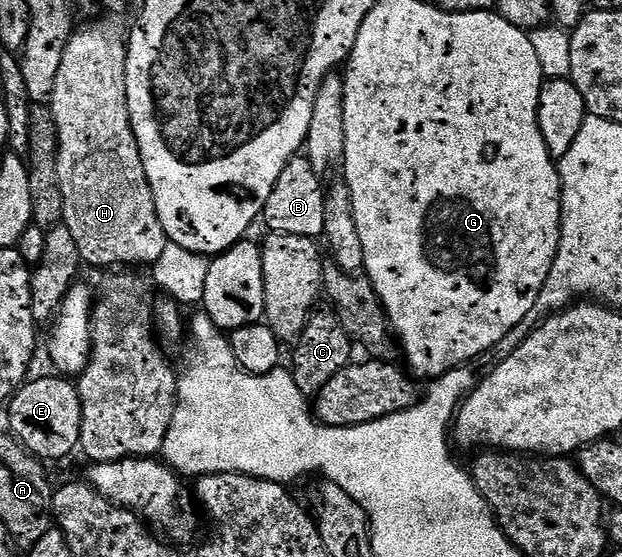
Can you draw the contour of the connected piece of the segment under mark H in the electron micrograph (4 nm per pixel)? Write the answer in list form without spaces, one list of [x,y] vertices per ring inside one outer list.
[[[98,19],[95,23],[90,23],[86,28],[75,30],[70,36],[70,40],[66,42],[66,48],[64,49],[64,61],[60,61],[60,73],[56,73],[56,89],[52,89],[52,97],[48,104],[50,111],[54,115],[56,121],[56,129],[58,130],[58,180],[60,181],[60,189],[62,190],[62,196],[64,197],[64,213],[62,214],[64,220],[64,226],[70,230],[72,237],[76,240],[76,249],[80,249],[80,257],[83,264],[89,265],[90,263],[94,267],[110,267],[106,269],[114,269],[117,263],[146,263],[146,265],[153,265],[160,257],[160,253],[164,253],[166,244],[168,242],[164,229],[160,225],[160,217],[156,213],[156,201],[152,197],[152,189],[150,188],[150,182],[148,177],[144,173],[144,161],[140,157],[140,149],[138,148],[138,142],[134,136],[134,130],[132,129],[132,121],[130,120],[130,114],[128,113],[128,97],[126,96],[126,49],[128,46],[128,31],[127,28],[122,28],[120,24],[114,19]]]

